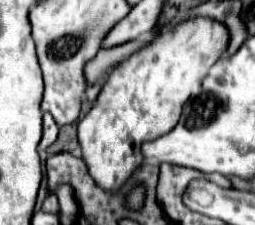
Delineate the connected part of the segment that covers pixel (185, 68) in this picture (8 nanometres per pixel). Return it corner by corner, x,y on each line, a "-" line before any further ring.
188,17
162,29
146,47
122,61
108,77
90,113
78,123
82,159
104,191
116,191
142,163
140,145
154,141
178,123
190,93
202,85
212,65
222,59
230,33
210,17

